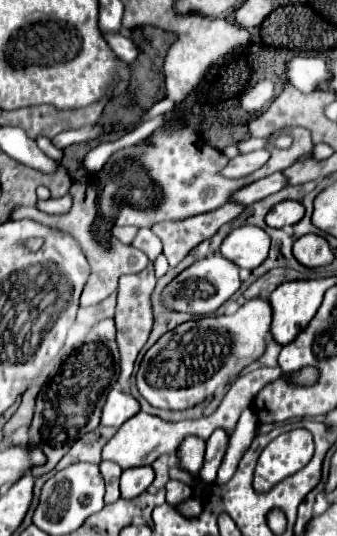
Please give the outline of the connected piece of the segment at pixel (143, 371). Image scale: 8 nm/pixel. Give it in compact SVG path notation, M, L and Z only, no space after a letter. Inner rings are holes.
M253 299L241 305L233 315L217 315L217 317L203 317L203 319L191 319L187 323L181 323L173 331L167 331L147 353L145 359L139 365L137 371L137 389L139 393L153 405L163 409L187 409L197 403L201 403L205 397L213 395L215 389L231 379L259 359L265 349L265 333L269 331L269 299Z

